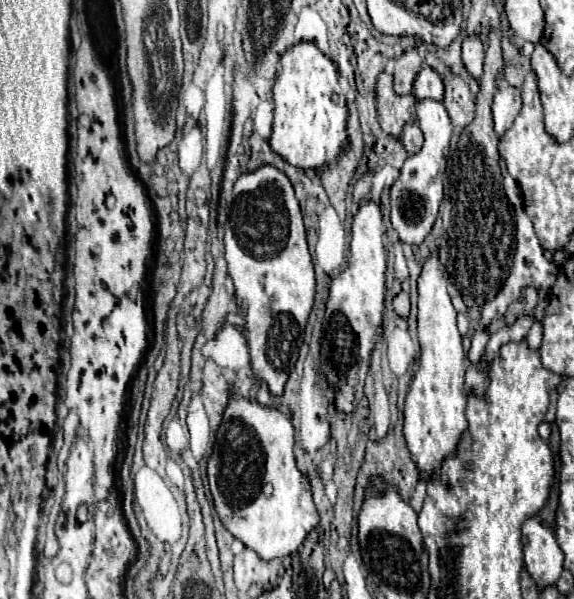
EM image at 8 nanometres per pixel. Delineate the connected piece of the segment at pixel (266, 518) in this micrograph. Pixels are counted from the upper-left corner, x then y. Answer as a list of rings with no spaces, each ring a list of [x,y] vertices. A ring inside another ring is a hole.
[[[229,394],[229,402],[223,412],[223,422],[217,428],[213,452],[207,460],[209,490],[213,496],[215,510],[225,528],[247,548],[255,550],[263,560],[295,554],[307,534],[319,524],[319,512],[311,496],[309,478],[299,470],[293,446],[295,428],[291,424],[289,414],[279,408],[261,406],[257,400],[245,398],[241,394]]]

